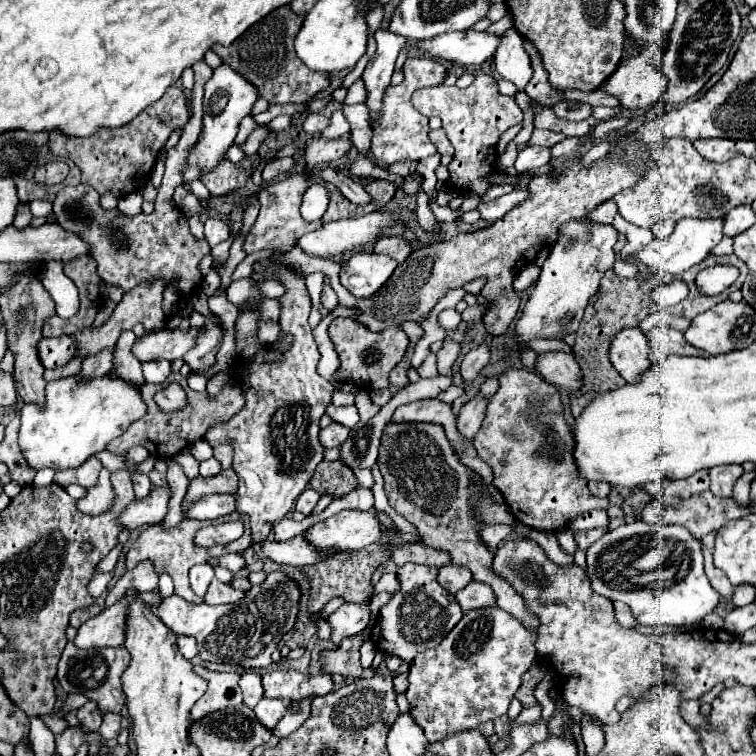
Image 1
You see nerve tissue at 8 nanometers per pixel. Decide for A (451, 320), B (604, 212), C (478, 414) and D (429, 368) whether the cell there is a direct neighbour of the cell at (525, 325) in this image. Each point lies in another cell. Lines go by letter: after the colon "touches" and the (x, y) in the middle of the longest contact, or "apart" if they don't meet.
A: apart
B: touches (598, 223)
C: apart
D: apart

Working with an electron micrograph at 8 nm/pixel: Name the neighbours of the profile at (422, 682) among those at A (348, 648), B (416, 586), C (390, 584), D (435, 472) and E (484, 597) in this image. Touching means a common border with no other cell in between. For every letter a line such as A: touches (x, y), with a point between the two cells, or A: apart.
A: apart
B: touches (441, 640)
C: apart
D: touches (516, 619)
E: touches (480, 607)

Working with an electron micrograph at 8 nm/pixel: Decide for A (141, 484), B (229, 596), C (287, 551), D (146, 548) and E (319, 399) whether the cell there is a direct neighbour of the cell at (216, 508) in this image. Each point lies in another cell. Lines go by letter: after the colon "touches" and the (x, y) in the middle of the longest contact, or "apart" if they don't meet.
A: apart
B: apart
C: apart
D: touches (209, 520)
E: touches (236, 501)

